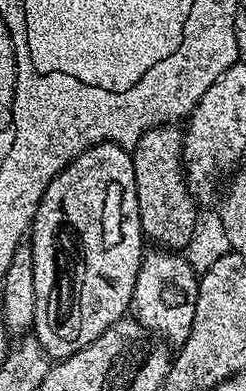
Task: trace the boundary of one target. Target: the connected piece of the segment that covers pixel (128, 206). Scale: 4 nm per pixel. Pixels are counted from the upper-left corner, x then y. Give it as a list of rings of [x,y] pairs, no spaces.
[[[95,144],[92,148],[87,148],[82,154],[78,154],[78,158],[74,158],[72,164],[67,164],[56,175],[54,182],[50,182],[50,186],[46,186],[46,194],[42,194],[42,202],[38,206],[35,218],[32,219],[30,243],[32,246],[32,265],[34,266],[34,302],[36,303],[34,322],[32,323],[34,335],[48,357],[53,361],[65,360],[67,356],[78,354],[78,350],[90,346],[90,342],[94,342],[107,328],[125,319],[128,303],[134,294],[134,282],[138,278],[140,262],[146,251],[146,237],[140,225],[140,215],[138,214],[138,194],[134,186],[134,162],[131,151],[123,148],[120,144]]]

